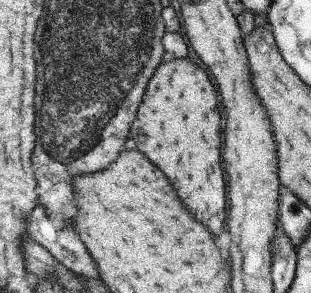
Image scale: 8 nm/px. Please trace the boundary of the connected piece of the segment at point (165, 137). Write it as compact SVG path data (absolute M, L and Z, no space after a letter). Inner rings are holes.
M188 57L168 59L164 61L164 65L156 69L154 77L148 83L144 101L132 123L130 135L134 137L136 147L156 167L160 167L166 173L178 197L184 201L184 205L188 205L196 221L204 223L214 235L220 235L224 221L226 221L226 183L224 183L222 155L220 155L222 135L220 135L220 109L216 97L218 97L218 92L214 89L210 77L198 64Z

